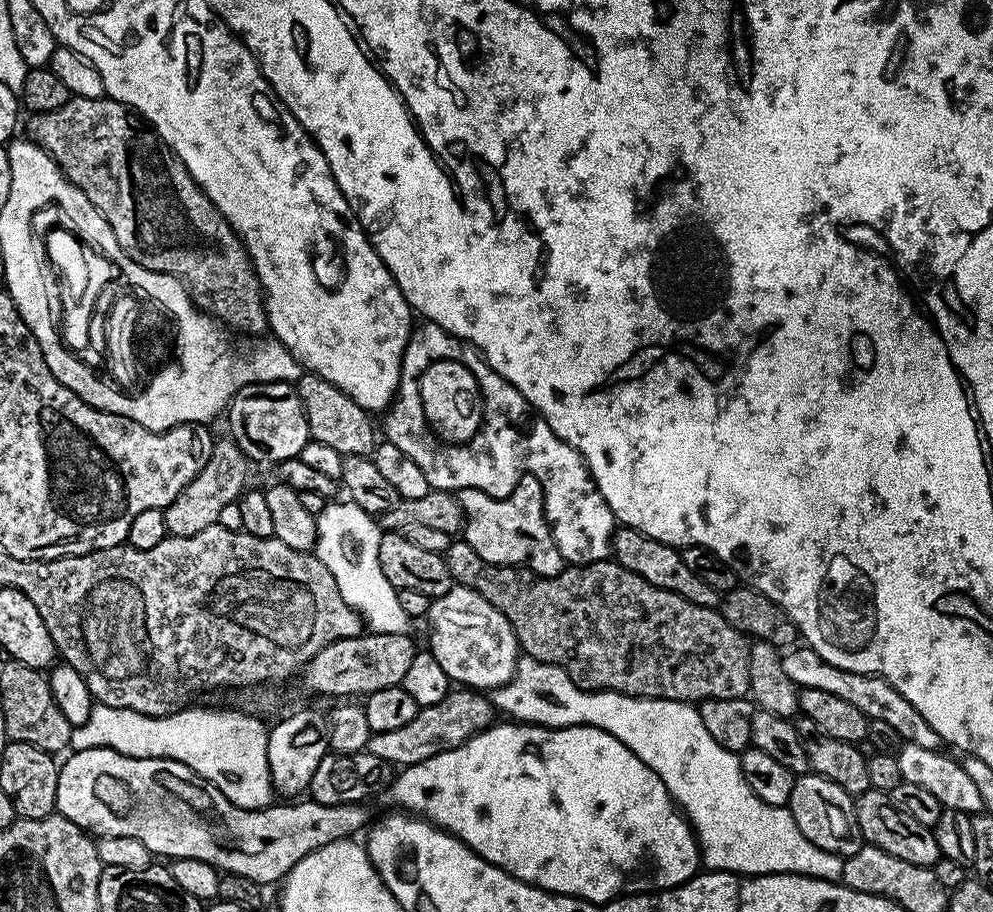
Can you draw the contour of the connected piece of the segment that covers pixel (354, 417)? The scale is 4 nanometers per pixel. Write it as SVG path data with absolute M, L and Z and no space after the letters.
M305 371L300 379L295 381L296 393L302 402L302 410L306 414L309 437L325 446L338 450L340 456L371 457L378 443L378 428L372 425L373 417L354 398L350 398L341 388L326 382L326 378L315 376L313 372Z

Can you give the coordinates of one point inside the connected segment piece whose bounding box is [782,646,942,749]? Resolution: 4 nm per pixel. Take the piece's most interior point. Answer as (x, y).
(874, 696)

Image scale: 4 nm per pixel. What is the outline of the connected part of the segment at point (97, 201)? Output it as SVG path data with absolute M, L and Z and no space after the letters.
M72 96L66 102L66 106L58 106L58 110L38 112L27 118L29 119L27 139L40 147L59 166L64 177L74 186L78 186L78 190L82 190L82 194L86 194L86 198L90 198L90 202L94 202L94 206L100 211L102 218L106 218L106 222L110 222L110 226L114 230L114 238L118 238L118 249L121 253L125 252L123 255L127 259L138 262L138 266L146 266L146 270L177 276L178 279L184 281L188 291L191 292L192 300L196 303L197 308L202 312L207 312L213 320L221 325L227 326L229 329L237 328L240 332L264 334L269 331L268 315L264 309L264 294L260 287L260 279L256 276L252 259L248 257L248 252L244 249L243 240L230 226L230 222L224 220L223 214L216 209L214 202L210 202L210 198L206 198L206 194L198 186L198 182L194 182L194 178L188 173L186 166L164 145L164 141L160 139L157 132L149 131L147 127L144 127L145 129L136 128L135 122L137 123L137 121L130 109L111 98Z

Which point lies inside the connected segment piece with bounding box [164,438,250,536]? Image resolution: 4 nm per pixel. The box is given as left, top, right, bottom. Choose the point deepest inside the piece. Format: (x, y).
(221, 482)

